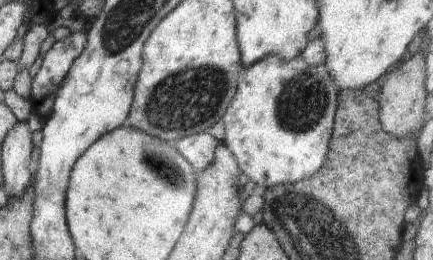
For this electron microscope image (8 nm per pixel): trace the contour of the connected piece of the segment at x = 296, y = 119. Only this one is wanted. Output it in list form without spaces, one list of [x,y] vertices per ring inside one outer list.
[[[301,53],[291,60],[269,54],[245,68],[243,81],[237,83],[235,96],[222,116],[225,124],[222,142],[233,152],[241,172],[255,184],[257,191],[268,190],[277,184],[299,182],[313,176],[325,164],[339,95],[327,66],[309,66]]]

